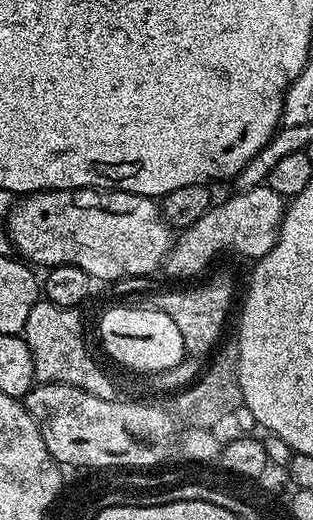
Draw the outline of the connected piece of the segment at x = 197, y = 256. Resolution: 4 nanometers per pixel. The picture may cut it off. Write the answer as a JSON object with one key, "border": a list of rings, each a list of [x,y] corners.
{"border":[[[267,185],[249,191],[232,193],[225,203],[217,202],[194,225],[183,228],[162,267],[176,279],[188,279],[200,275],[219,255],[229,251],[232,255],[245,255],[249,261],[266,257],[274,249],[280,226],[284,220],[286,200],[283,195],[274,193]]]}

